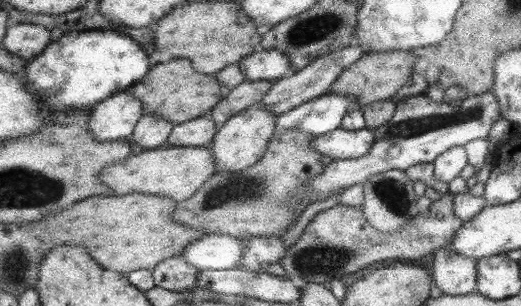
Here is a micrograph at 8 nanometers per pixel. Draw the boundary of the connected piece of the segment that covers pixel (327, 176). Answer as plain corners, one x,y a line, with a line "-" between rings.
488,91
463,98
453,107
444,100
434,102
425,94
412,95
395,102
395,113
391,120
377,126
370,152
354,160
329,161
328,168
310,185
312,201
323,202
333,194
344,192
352,185
360,185
373,175
388,170
405,171
420,163
432,163
440,153
452,147
462,147
469,140
487,138
491,124
499,118
499,103

